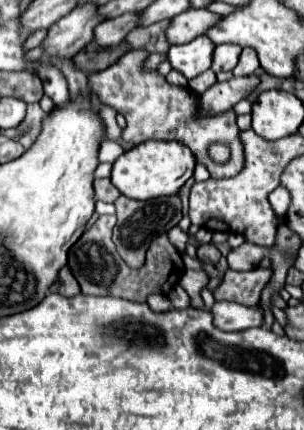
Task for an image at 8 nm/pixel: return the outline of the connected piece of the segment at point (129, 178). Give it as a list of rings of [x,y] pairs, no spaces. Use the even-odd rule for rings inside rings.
[[[149,139],[141,145],[135,145],[131,151],[125,151],[113,163],[111,181],[129,199],[147,201],[153,197],[175,195],[179,187],[193,175],[193,169],[195,169],[195,155],[183,143]]]

